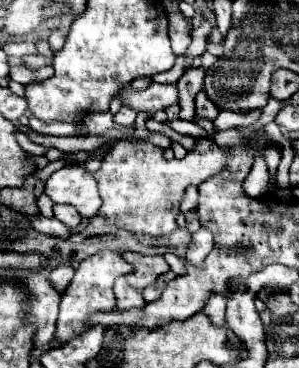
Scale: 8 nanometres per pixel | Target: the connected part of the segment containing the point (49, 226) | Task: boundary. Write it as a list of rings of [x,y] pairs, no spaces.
[[[38,216],[38,218],[30,218],[30,220],[34,220],[34,226],[36,226],[36,230],[40,230],[40,232],[44,232],[44,234],[54,234],[54,236],[60,236],[60,238],[64,238],[64,240],[70,240],[72,238],[72,228],[70,226],[66,226],[66,224],[62,224],[58,218],[44,218],[44,216]]]

